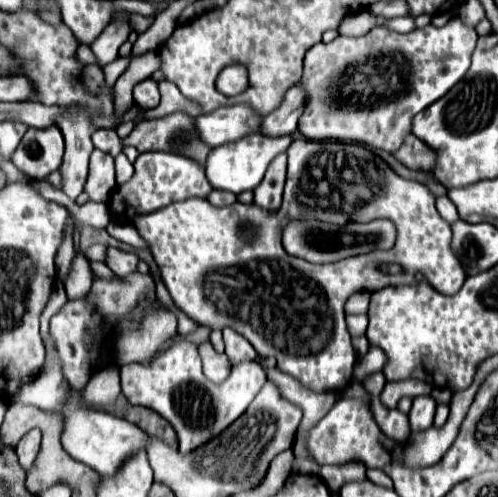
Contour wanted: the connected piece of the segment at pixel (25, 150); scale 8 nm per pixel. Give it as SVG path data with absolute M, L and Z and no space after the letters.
M59 127L27 129L19 147L11 155L13 165L31 179L45 179L61 167L63 137Z

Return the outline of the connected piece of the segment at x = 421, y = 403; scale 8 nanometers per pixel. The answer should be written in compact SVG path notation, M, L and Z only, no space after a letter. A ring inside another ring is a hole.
M421 395L413 399L413 407L409 411L409 421L411 421L411 429L413 431L425 431L433 425L433 417L435 417L435 399L429 395Z

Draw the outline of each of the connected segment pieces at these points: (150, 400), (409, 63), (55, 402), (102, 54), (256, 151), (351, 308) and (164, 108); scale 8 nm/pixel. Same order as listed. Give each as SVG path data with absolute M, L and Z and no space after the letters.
M175 341L151 363L123 365L119 375L123 395L129 403L145 405L157 411L175 427L181 453L207 443L211 437L219 435L227 425L231 425L249 407L261 385L267 381L267 375L259 363L239 363L231 369L225 383L215 385L205 379L197 347L187 341Z
M453 17L445 27L437 29L433 25L427 25L423 29L415 29L411 33L405 33L405 35L399 35L399 33L391 33L383 27L373 27L369 33L361 35L361 37L335 37L331 43L317 43L313 45L307 55L305 55L305 69L303 69L303 83L305 83L305 89L307 89L307 107L305 107L305 113L303 117L299 119L299 131L311 139L311 141L327 141L327 139L333 139L333 141L347 141L347 143L363 143L367 147L373 147L373 149L383 149L383 151L391 151L395 153L405 137L411 133L411 121L413 117L423 111L425 107L429 107L431 103L435 103L437 99L441 99L469 69L471 65L471 53L475 49L475 41L477 41L477 33L475 29L469 29L467 25L461 23L459 17Z
M57 349L53 351L53 357L51 357L49 365L41 371L39 379L35 379L33 383L29 383L21 389L19 401L27 403L27 405L35 405L35 407L39 407L43 411L49 411L49 413L59 413L63 417L63 433L61 433L63 449L73 459L89 465L91 469L95 469L101 475L115 473L115 469L119 469L119 465L123 465L123 461L131 453L135 453L137 449L147 447L147 435L137 425L133 425L125 419L119 419L111 413L87 409L87 407L81 405L79 395L69 387L67 379L63 377L61 359L57 355Z
M119 17L119 19L111 21L105 27L105 31L95 39L95 43L91 45L91 49L93 49L93 53L95 53L95 57L97 57L97 61L99 61L101 67L117 59L117 51L127 41L127 37L129 37L131 31L133 29L131 29L127 17Z
M253 133L253 135L247 135L235 143L227 143L227 145L221 145L221 147L215 147L209 157L207 157L207 165L205 165L205 173L207 173L207 179L211 183L213 189L223 189L223 191L231 191L235 195L243 193L243 191L253 191L269 163L283 151L287 151L291 143L291 137L267 137L263 133Z
M361 291L361 293L355 293L355 295L351 295L347 299L345 313L349 313L349 315L367 313L367 307L369 307L369 293L367 291Z
M161 81L161 83L159 83L159 91L161 91L161 103L159 103L155 109L143 111L143 119L163 117L163 115L169 115L169 113L173 113L173 111L185 111L185 113L189 113L191 117L203 115L201 107L199 107L195 101L189 101L189 99L177 89L175 83Z

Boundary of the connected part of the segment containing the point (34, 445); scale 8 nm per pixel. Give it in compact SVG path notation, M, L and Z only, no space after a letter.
M31 429L19 441L19 445L15 447L15 453L19 457L19 465L23 467L25 473L29 473L33 469L35 459L37 459L37 453L39 453L39 447L41 447L41 433L39 433L39 429Z

